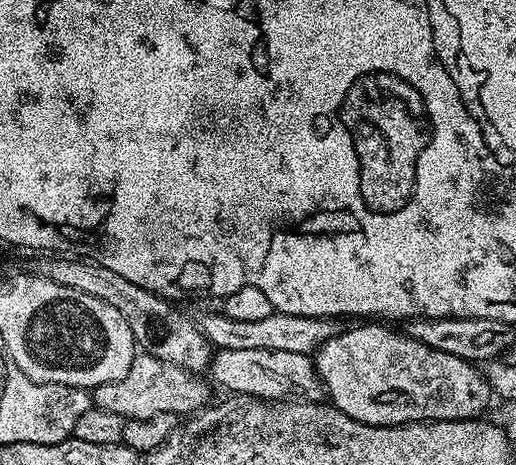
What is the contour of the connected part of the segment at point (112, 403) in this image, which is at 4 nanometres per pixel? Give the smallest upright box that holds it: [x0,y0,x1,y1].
[90,353,210,421]

